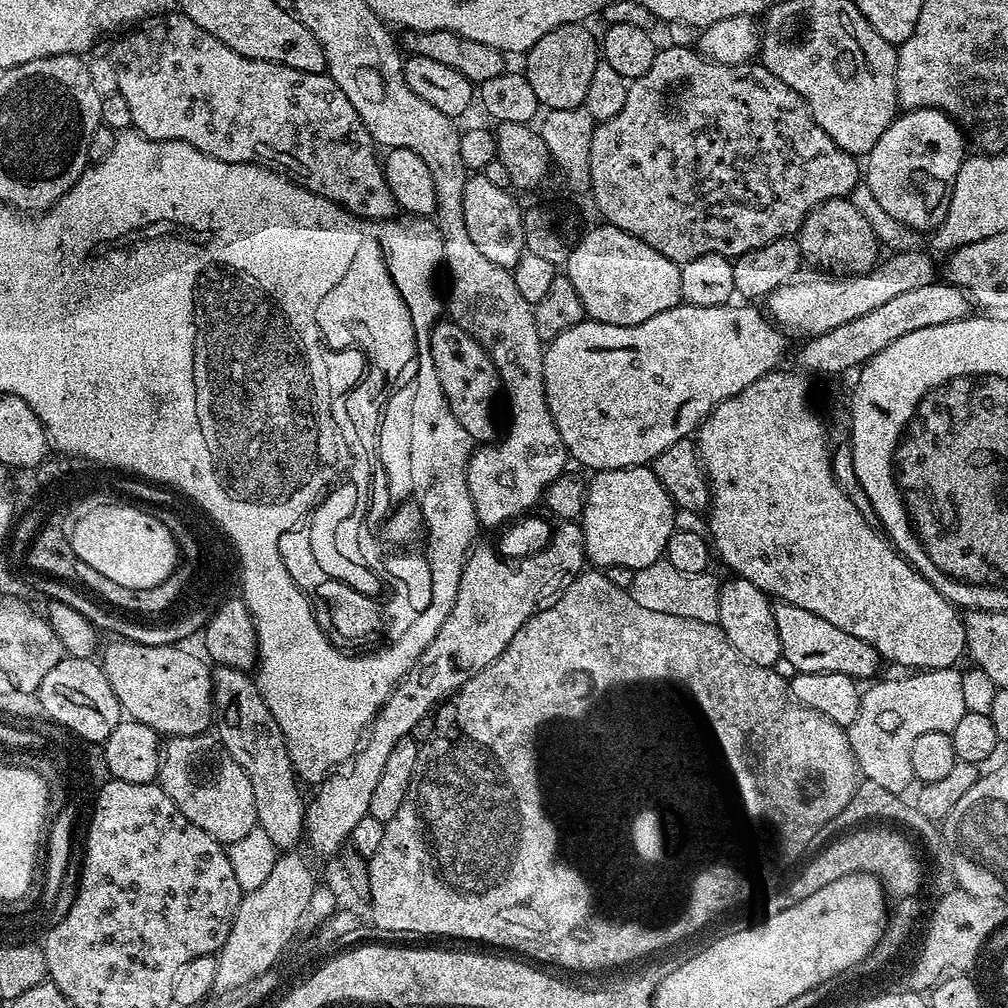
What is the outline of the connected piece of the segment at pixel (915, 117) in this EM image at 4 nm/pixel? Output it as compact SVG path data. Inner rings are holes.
M936 108L901 111L882 134L882 138L874 142L874 150L870 150L866 157L866 183L870 186L870 194L878 198L878 206L882 206L882 210L886 210L890 218L914 229L917 234L931 233L939 228L946 218L956 175L966 159L964 144L966 145L965 133L956 121L944 112Z

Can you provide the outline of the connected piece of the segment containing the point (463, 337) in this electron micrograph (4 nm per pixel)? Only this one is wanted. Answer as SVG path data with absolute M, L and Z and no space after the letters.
M444 318L431 325L432 336L427 337L428 345L434 358L434 366L438 374L438 382L442 386L442 394L458 422L466 434L474 442L492 442L497 439L496 407L502 404L500 375L486 350L466 330L462 330L451 319Z

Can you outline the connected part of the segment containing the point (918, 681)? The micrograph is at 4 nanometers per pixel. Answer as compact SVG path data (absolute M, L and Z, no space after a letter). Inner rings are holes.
M957 667L927 669L915 672L906 680L888 681L881 679L880 684L873 683L873 688L865 687L860 697L858 718L847 725L848 741L856 755L863 779L878 782L883 789L900 793L903 788L913 783L912 767L910 766L911 747L921 734L932 732L952 732L958 726L959 719L966 711L987 712L990 699L990 681L988 675L981 668L969 667L964 677L957 671Z

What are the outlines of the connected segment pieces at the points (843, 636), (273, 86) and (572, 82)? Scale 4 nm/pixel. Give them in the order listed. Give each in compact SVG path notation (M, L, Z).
M785 600L773 603L772 613L774 626L778 626L780 655L783 663L793 668L793 673L809 676L817 676L819 672L846 674L857 682L868 682L875 672L877 675L881 671L882 658L870 642L862 642L862 638L854 638L854 634L846 634L846 630L830 626L826 618L818 618L818 614L810 614L810 610L801 610Z
M179 11L169 12L167 16L157 16L124 35L121 35L119 37L121 40L113 46L110 59L114 66L114 74L118 74L118 92L122 94L122 98L126 98L126 103L130 106L130 118L135 131L141 132L151 140L186 142L202 150L202 154L206 154L209 160L234 162L238 166L263 164L266 168L275 168L276 171L284 173L288 179L295 182L297 189L318 194L320 199L334 202L346 211L367 220L391 220L397 215L396 199L394 194L390 194L390 186L386 186L381 157L379 155L376 157L378 146L372 141L371 134L366 130L354 106L350 104L350 99L346 98L346 94L338 88L329 75L306 73L274 61L243 57L242 54L235 53L229 46L220 42L218 38L214 38L212 34L208 34L206 30L202 30L200 26L196 26L190 18L181 15Z
M583 23L563 24L550 34L542 34L534 46L523 53L522 74L534 90L534 98L545 109L569 109L583 105L586 90L590 90L590 78L598 62L598 40Z

